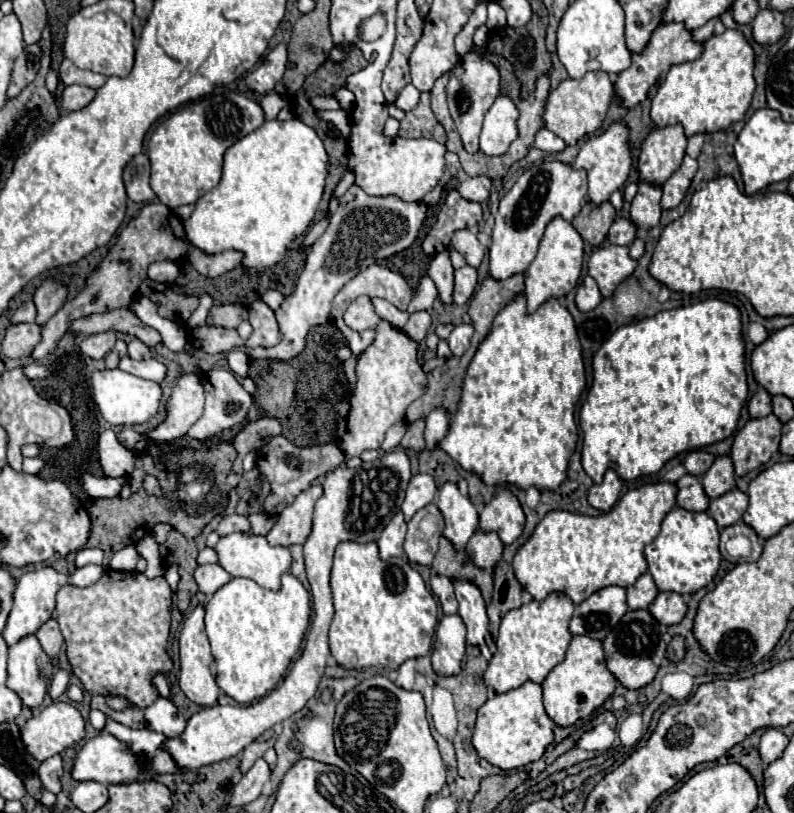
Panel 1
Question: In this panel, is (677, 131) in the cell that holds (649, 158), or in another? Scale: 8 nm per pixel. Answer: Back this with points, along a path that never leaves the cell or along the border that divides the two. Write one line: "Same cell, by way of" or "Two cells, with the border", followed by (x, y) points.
Same cell, by way of (649, 141)

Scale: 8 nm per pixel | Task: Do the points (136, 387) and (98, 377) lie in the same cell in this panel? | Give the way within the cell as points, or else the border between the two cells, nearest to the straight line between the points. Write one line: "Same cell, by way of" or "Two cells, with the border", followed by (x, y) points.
Same cell, by way of (116, 389)

